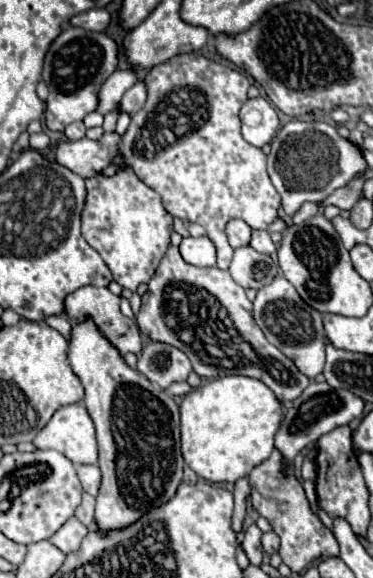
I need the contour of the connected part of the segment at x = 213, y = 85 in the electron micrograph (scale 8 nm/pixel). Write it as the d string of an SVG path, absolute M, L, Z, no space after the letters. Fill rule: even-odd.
M187 53L153 67L145 77L145 87L149 93L147 103L131 117L123 139L103 135L99 141L87 137L63 141L57 147L55 161L87 179L103 171L121 151L137 177L163 197L169 215L205 227L207 237L217 247L217 267L225 271L233 259L233 247L225 239L225 223L237 217L251 229L267 229L281 207L281 197L267 175L267 157L241 137L237 113L247 101L249 81L231 67ZM163 125L175 135L165 147Z

